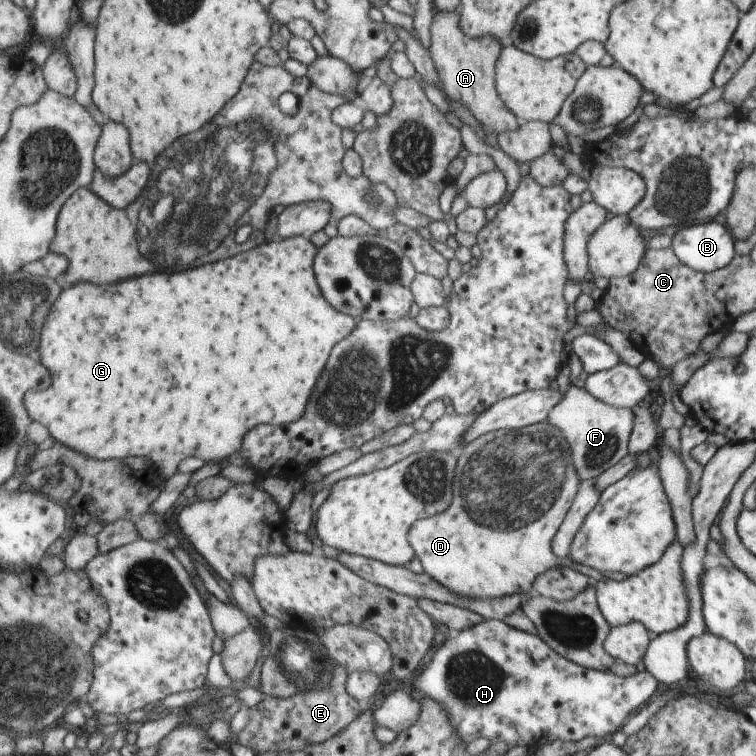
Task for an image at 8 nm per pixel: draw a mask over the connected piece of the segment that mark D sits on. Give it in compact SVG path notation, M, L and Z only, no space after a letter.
M548 420L516 430L492 431L463 447L452 480L450 506L444 512L417 521L414 534L410 534L410 542L414 542L414 550L424 572L454 594L480 600L531 594L537 577L553 568L573 568L593 582L604 579L598 570L576 564L569 557L558 558L553 550L553 541L573 506L581 484L570 448L564 432Z

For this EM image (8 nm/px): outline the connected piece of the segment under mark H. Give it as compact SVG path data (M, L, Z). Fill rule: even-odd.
M488 619L480 622L476 626L472 626L472 628L464 629L457 634L453 633L442 646L438 646L434 650L430 661L412 682L406 685L406 688L418 702L421 702L422 698L430 698L430 700L436 699L437 702L442 702L442 706L446 706L446 710L450 710L450 714L453 715L453 724L458 728L458 738L462 742L470 743L476 740L476 738L486 738L490 742L506 742L509 748L513 746L528 746L529 749L537 750L541 746L549 745L550 742L556 740L578 743L586 737L598 737L600 741L604 741L608 735L612 735L614 732L620 730L621 726L628 721L631 714L643 708L650 700L660 694L663 686L648 671L638 671L638 674L632 674L632 676L617 676L611 671L589 670L586 667L580 666L578 663L570 662L570 659L564 658L557 651L552 650L537 634L528 634L498 619Z

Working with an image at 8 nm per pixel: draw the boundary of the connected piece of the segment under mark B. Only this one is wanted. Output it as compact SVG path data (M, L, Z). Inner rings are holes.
M718 220L684 226L672 235L671 249L686 266L709 273L730 264L734 240Z

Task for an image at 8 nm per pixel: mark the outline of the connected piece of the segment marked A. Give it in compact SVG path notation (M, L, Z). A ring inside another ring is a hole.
M434 11L433 21L429 26L431 44L430 51L432 60L438 70L442 92L452 102L462 102L472 110L474 118L480 120L484 126L484 132L500 135L508 130L516 130L521 121L517 115L506 106L500 94L496 94L494 88L494 64L500 54L500 40L492 36L482 38L470 38L461 28L461 15L457 11L442 12Z

